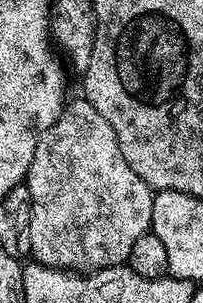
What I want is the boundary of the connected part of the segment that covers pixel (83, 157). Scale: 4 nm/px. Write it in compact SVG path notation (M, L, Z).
M86 98L78 99L75 101L72 99L64 107L57 122L53 122L53 126L49 126L49 130L45 130L45 134L37 142L37 150L33 150L33 162L27 171L25 183L33 198L33 214L29 218L29 242L34 263L44 264L50 268L62 268L65 272L86 274L96 272L99 268L118 268L126 265L129 250L133 250L133 242L137 242L137 238L141 238L141 234L151 231L155 197L150 186L141 182L141 178L137 178L137 174L133 174L129 162L125 162L125 158L121 154L121 146L117 146L117 134L113 134L113 126L109 126L109 122L105 122L105 118L101 118L101 114L97 114L97 110L93 110L93 106Z

